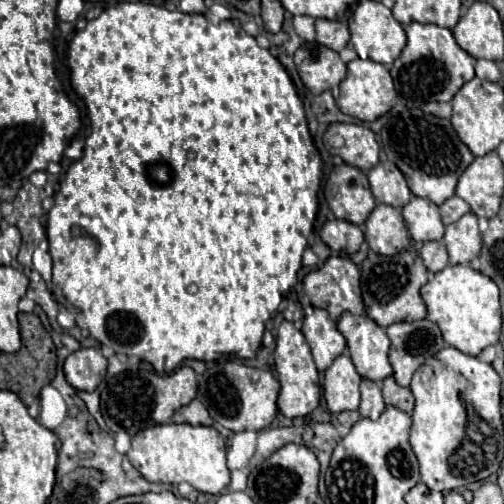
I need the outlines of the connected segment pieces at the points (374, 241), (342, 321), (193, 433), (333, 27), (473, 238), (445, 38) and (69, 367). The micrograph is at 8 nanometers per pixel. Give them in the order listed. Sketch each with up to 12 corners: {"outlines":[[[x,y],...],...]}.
{"outlines":[[[377,204],[365,240],[377,254],[409,246],[399,208]],[[345,312],[337,328],[361,378],[393,372],[391,342],[371,318]],[[157,424],[131,440],[149,482],[229,484],[215,426]],[[315,20],[315,40],[335,52],[349,42],[349,26]],[[469,212],[445,228],[451,264],[469,264],[483,246]],[[437,24],[405,26],[391,64],[417,104],[449,102],[475,76],[475,58]],[[81,348],[65,360],[67,382],[93,392],[107,372],[101,348]]]}

